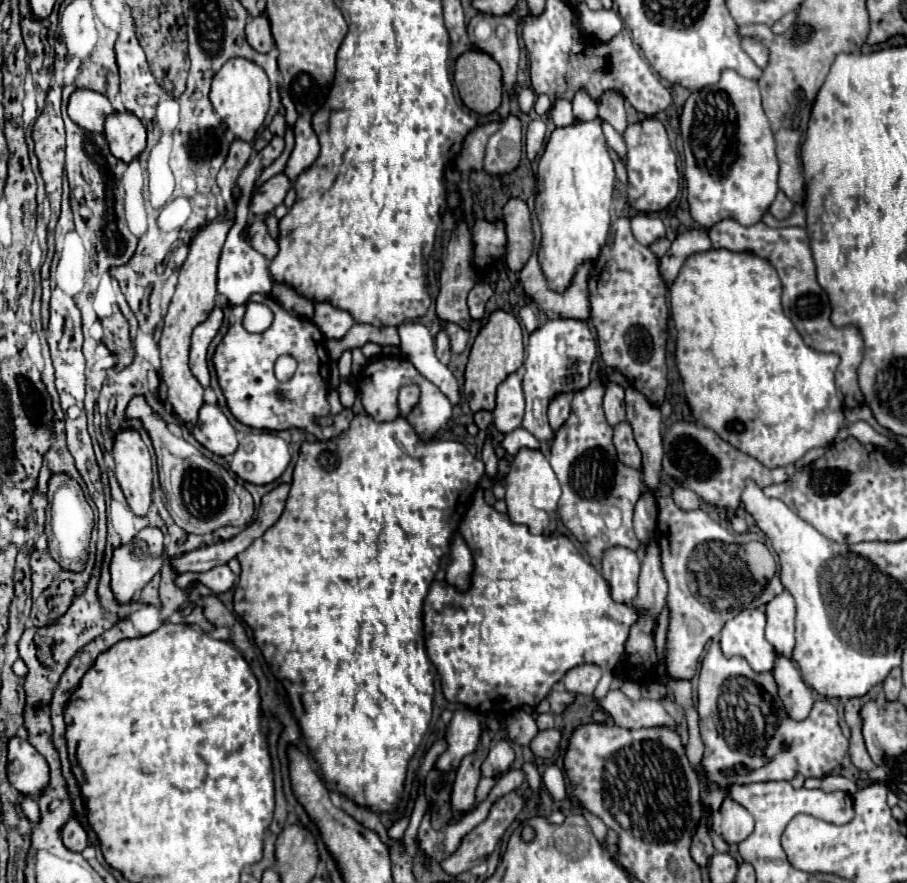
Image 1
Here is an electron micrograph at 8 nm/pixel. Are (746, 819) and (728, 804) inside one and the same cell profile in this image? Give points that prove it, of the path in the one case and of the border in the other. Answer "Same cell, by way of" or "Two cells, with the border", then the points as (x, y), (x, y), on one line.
Same cell, by way of (735, 811)

